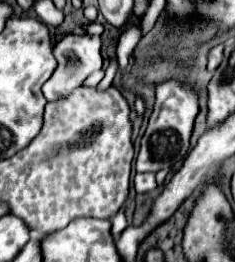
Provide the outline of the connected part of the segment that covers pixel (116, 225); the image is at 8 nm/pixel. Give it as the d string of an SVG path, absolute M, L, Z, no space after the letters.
M122 205L122 209L112 217L112 235L118 239L120 237L120 233L122 233L122 229L128 225L128 221L126 221L126 215L124 215L124 211L126 211L126 207Z

